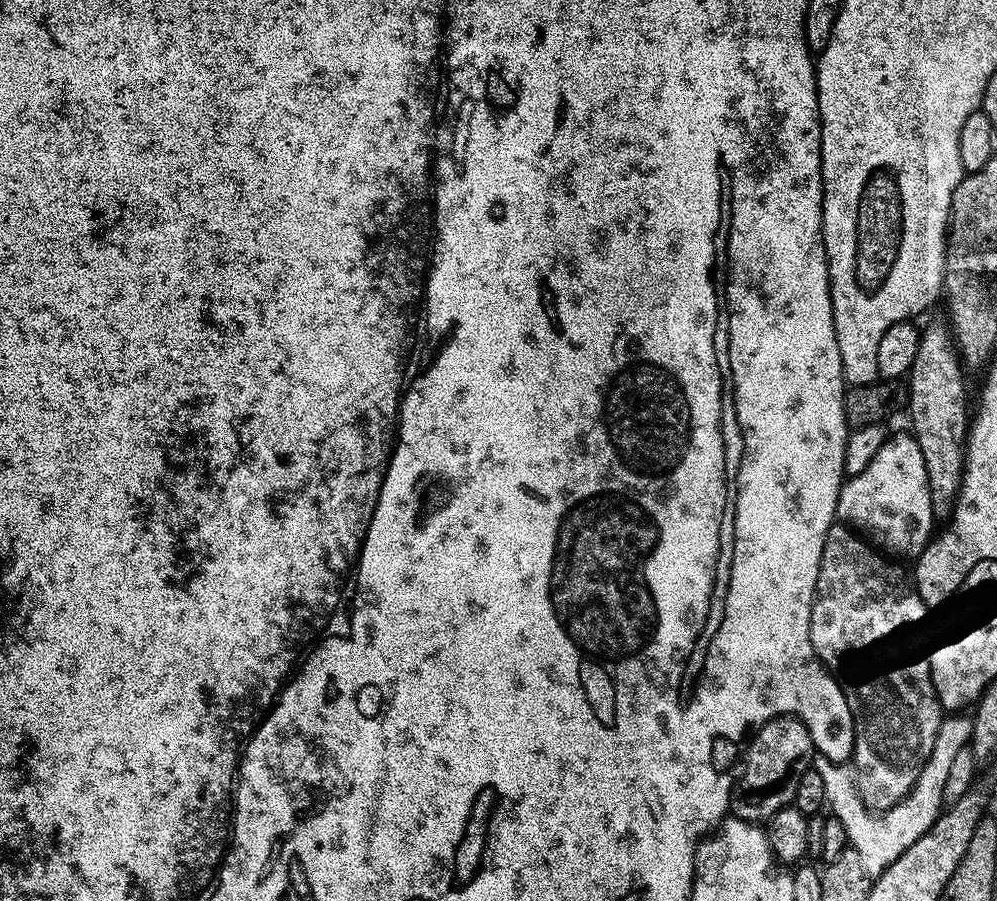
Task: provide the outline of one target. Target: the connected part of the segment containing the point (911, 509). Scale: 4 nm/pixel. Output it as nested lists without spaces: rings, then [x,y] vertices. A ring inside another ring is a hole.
[[[889,435],[882,450],[874,454],[874,462],[870,462],[862,474],[848,476],[841,484],[836,515],[863,533],[877,549],[893,557],[918,555],[928,544],[930,493],[926,462],[915,436]]]

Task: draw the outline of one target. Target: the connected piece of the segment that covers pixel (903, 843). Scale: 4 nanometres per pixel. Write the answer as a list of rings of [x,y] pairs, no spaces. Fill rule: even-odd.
[[[952,714],[949,716],[952,716],[949,720],[948,717],[941,719],[940,729],[934,742],[934,750],[930,750],[930,758],[922,766],[915,786],[908,792],[906,798],[902,798],[893,808],[888,808],[884,812],[875,813],[871,808],[864,805],[860,792],[856,788],[853,773],[847,767],[832,764],[825,756],[819,754],[813,756],[812,768],[816,769],[818,774],[822,776],[827,807],[832,807],[831,815],[838,822],[842,822],[842,830],[846,830],[848,844],[856,851],[858,858],[862,858],[862,867],[866,869],[868,876],[875,878],[882,875],[890,866],[890,862],[894,862],[894,858],[898,858],[898,854],[902,854],[902,850],[914,846],[914,842],[918,842],[918,838],[922,838],[922,834],[926,834],[926,830],[930,830],[932,823],[942,815],[942,809],[945,807],[943,791],[950,766],[953,764],[953,759],[957,757],[958,750],[969,747],[972,739],[972,716],[968,714]]]

